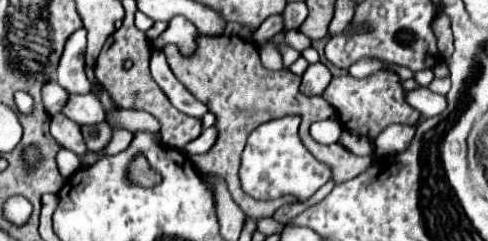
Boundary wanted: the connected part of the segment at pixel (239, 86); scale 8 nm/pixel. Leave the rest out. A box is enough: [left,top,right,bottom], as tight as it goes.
[164,34,372,218]

